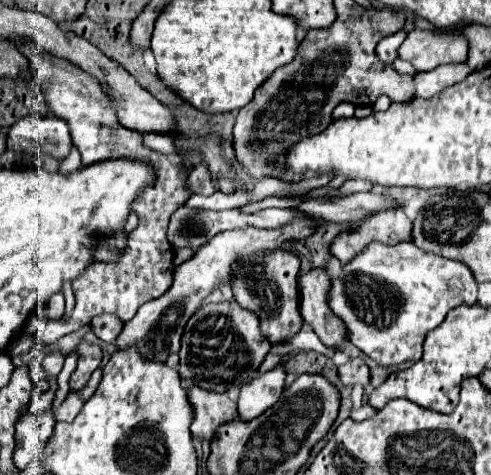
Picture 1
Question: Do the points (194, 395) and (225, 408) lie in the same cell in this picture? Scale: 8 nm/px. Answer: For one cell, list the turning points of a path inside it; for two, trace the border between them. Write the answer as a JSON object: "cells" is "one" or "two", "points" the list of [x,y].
{"cells":"one","points":[[212,401]]}

